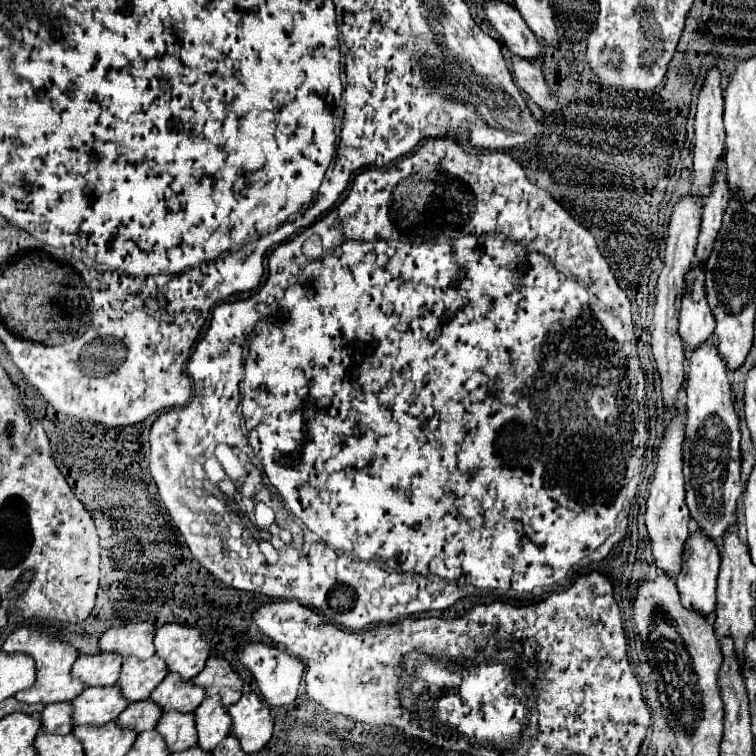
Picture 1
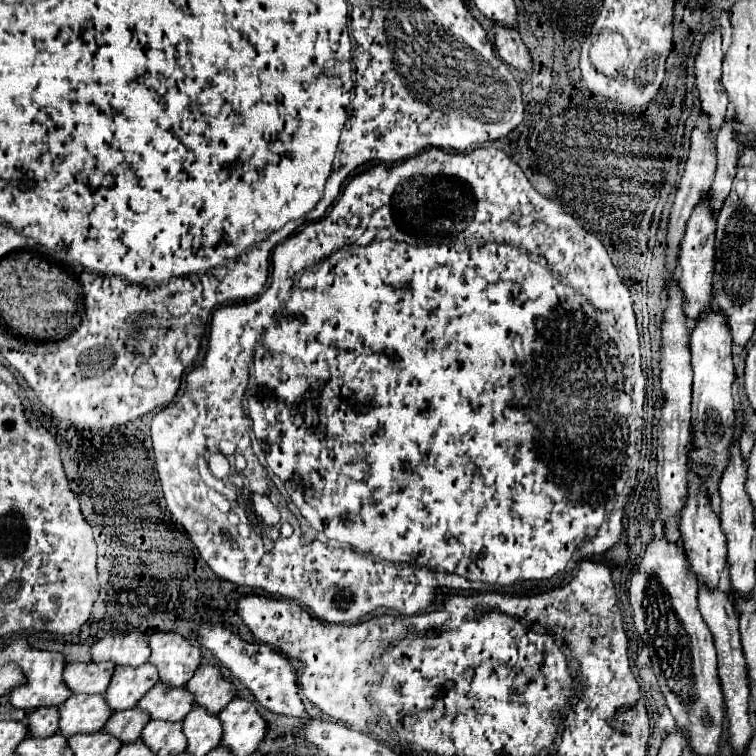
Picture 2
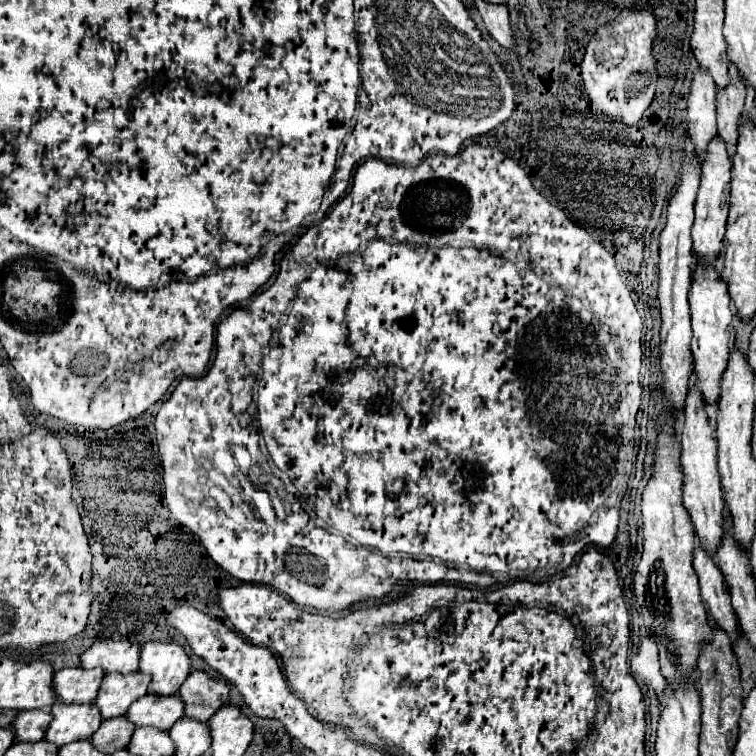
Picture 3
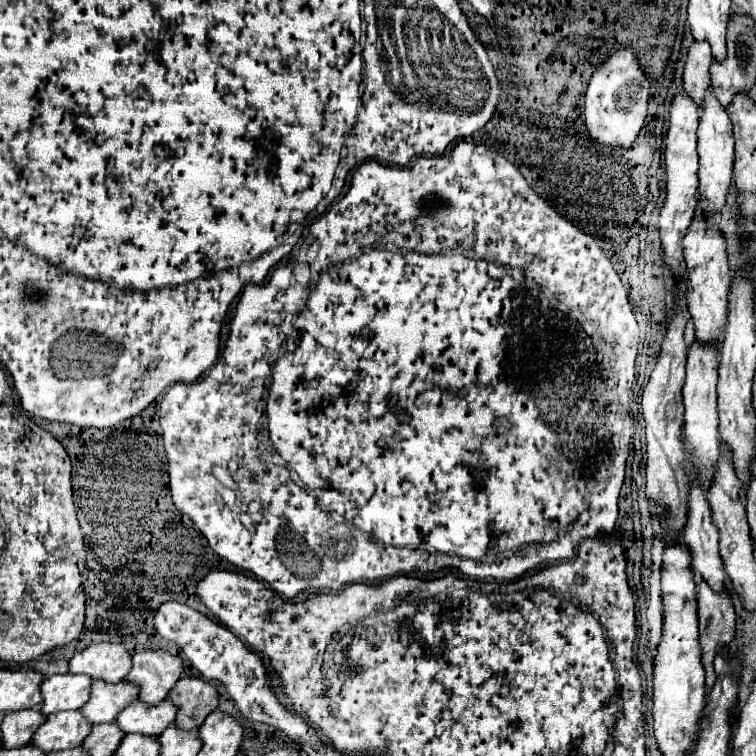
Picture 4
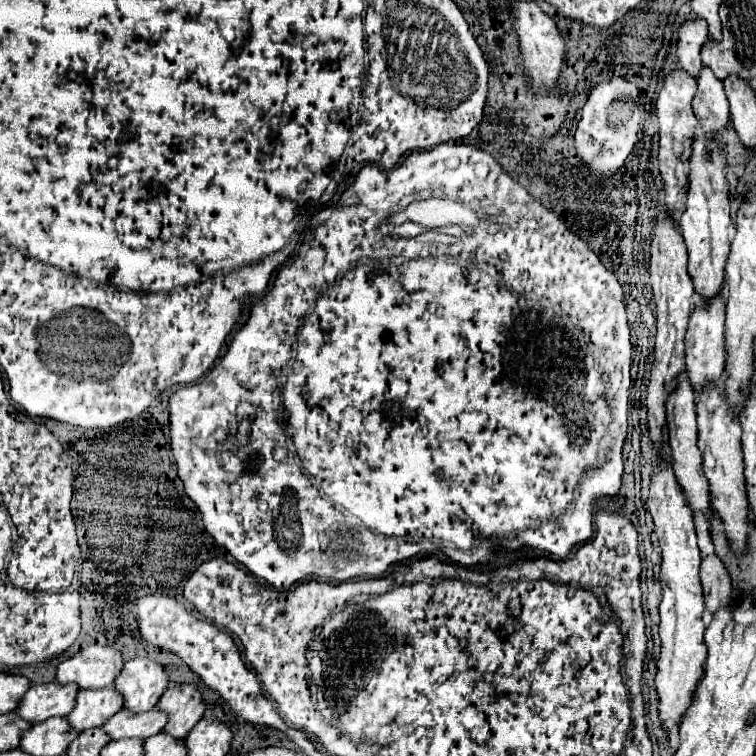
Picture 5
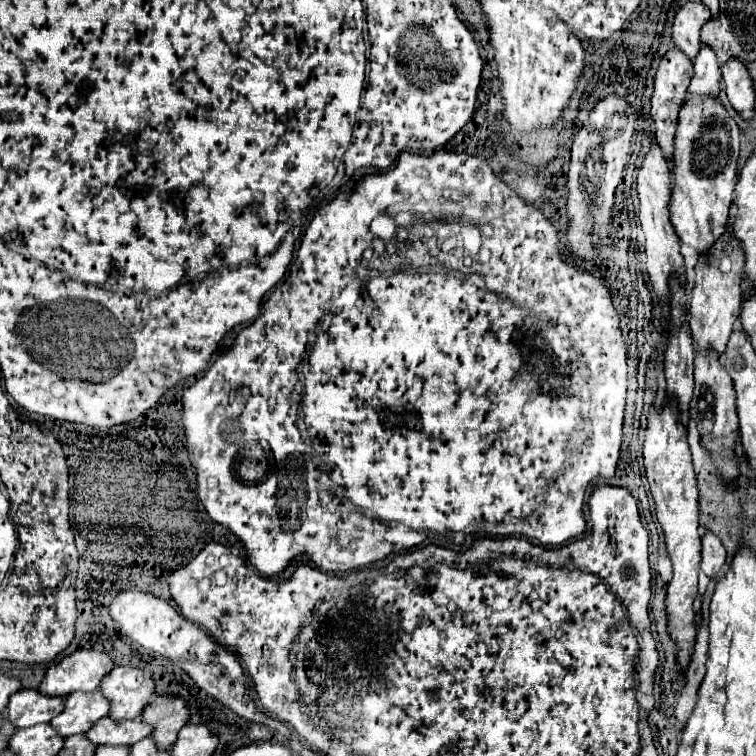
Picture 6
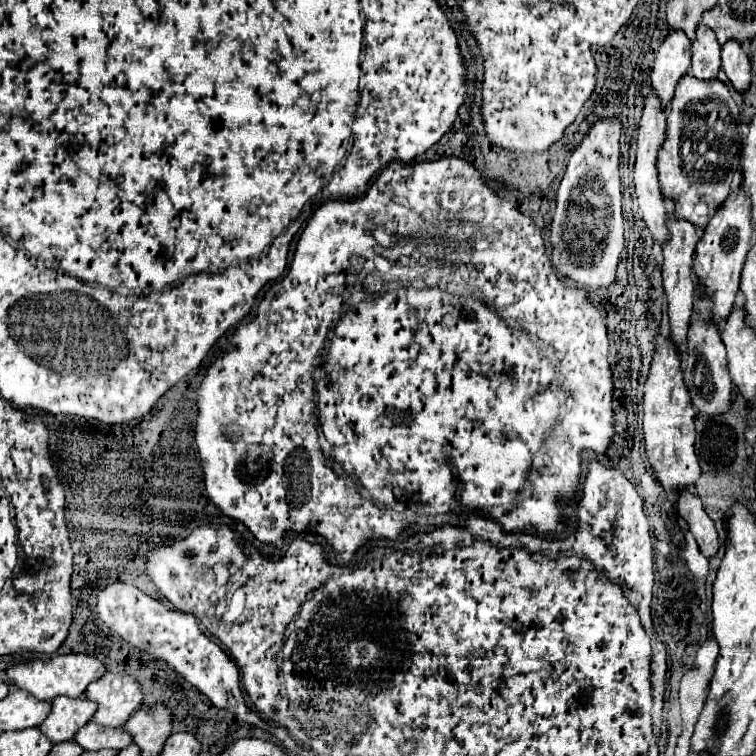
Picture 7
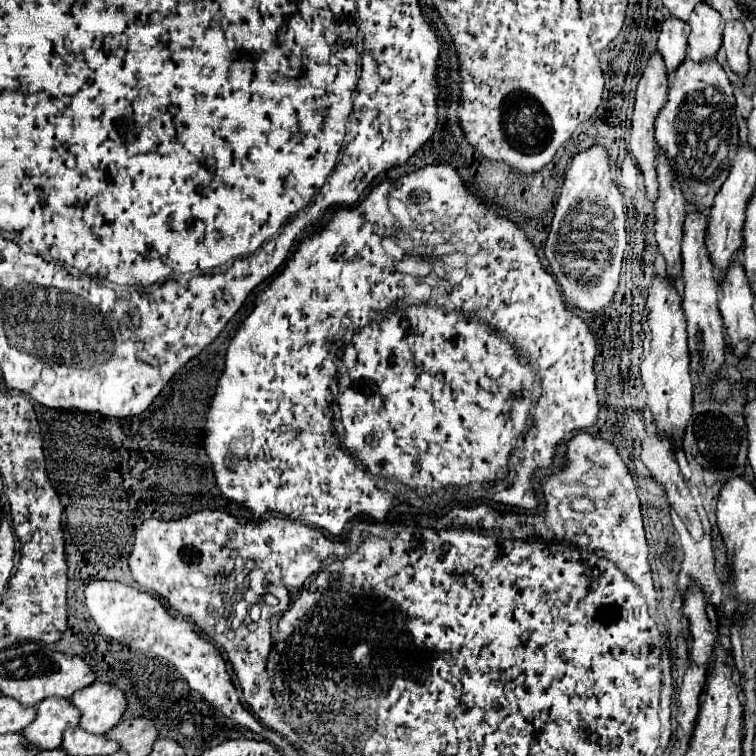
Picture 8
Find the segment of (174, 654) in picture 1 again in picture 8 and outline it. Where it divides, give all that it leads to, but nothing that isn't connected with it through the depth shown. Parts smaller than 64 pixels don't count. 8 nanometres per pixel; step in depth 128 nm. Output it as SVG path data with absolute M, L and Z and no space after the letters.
M94 682L78 690L70 702L82 712L80 728L92 734L106 734L126 712L126 696L110 682Z

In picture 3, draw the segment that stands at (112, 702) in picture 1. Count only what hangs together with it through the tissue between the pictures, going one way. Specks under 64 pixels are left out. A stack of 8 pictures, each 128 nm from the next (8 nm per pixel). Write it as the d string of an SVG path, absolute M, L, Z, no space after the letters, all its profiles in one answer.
M56 702L52 706L54 720L46 730L46 740L64 746L76 740L88 740L100 728L102 716L94 702L90 704L64 704Z

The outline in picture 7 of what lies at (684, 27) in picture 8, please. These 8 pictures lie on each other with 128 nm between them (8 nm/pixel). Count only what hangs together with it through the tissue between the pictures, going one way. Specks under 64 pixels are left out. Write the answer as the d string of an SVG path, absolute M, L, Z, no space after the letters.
M670 32L662 42L656 62L650 74L650 84L654 94L660 98L666 110L674 98L674 88L678 80L690 72L690 40L684 32Z

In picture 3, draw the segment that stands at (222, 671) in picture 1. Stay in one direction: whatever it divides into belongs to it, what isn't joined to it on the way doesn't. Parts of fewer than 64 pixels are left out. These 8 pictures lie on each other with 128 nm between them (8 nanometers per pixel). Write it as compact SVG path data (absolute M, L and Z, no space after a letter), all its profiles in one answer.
M192 672L178 694L186 704L186 716L208 722L208 718L228 702L230 688L224 680L212 678L206 672Z

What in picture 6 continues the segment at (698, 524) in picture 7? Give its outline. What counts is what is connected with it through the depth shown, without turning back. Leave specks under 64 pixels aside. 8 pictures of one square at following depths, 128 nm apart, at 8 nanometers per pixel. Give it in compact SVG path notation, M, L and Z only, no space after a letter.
M706 532L702 538L702 572L708 578L718 580L722 576L722 570L726 566L726 550L718 536Z

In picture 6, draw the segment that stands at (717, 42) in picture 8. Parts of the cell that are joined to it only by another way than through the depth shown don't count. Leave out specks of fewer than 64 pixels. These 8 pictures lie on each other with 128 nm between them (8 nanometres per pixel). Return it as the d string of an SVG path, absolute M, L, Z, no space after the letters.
M704 46L694 60L694 78L688 92L696 96L718 96L722 90L720 82L722 76L716 56L708 46Z

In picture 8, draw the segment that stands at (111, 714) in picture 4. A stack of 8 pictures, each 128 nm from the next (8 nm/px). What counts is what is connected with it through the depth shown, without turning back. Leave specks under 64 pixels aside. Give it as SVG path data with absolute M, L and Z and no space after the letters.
M46 698L38 704L36 720L24 728L24 738L30 740L40 750L52 750L62 744L62 732L66 728L78 726L80 712L72 708L66 698Z

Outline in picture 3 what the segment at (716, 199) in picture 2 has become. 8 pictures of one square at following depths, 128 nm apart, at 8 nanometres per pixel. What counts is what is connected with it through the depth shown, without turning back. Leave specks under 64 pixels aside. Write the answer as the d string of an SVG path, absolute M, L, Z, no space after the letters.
M730 72L730 84L718 92L718 134L728 146L738 142L738 118L744 108L746 86L736 72Z

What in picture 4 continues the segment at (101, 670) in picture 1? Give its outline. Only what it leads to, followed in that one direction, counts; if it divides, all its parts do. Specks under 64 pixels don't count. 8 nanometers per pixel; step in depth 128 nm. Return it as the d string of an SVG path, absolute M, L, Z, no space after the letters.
M58 674L42 684L42 714L60 710L78 710L90 698L90 676L86 674Z

